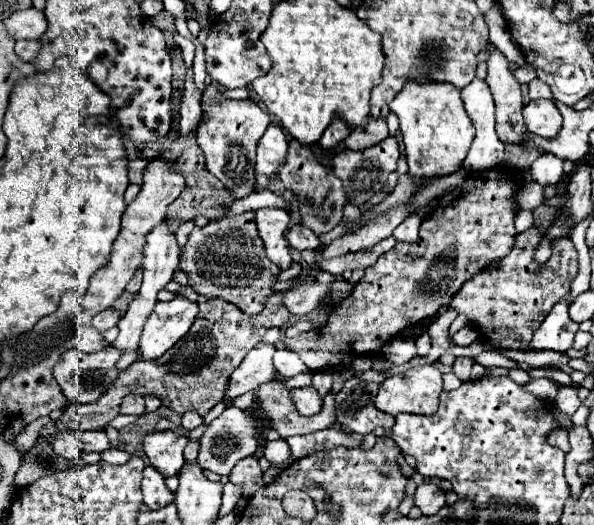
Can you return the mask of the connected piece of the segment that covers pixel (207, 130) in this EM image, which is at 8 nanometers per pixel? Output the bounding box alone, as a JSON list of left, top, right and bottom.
[197,85,269,199]

